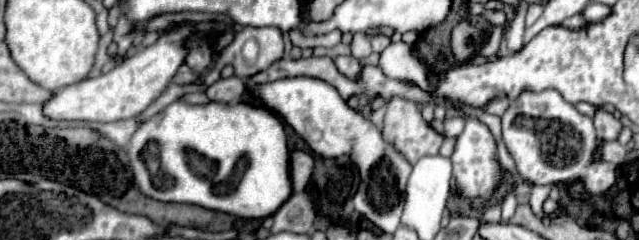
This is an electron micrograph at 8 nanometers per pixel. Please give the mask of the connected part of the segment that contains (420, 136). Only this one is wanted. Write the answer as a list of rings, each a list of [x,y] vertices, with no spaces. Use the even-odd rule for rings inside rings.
[[[393,97],[387,103],[387,113],[383,119],[383,137],[409,163],[415,163],[423,155],[437,155],[445,139],[421,117],[417,103],[401,97]]]

